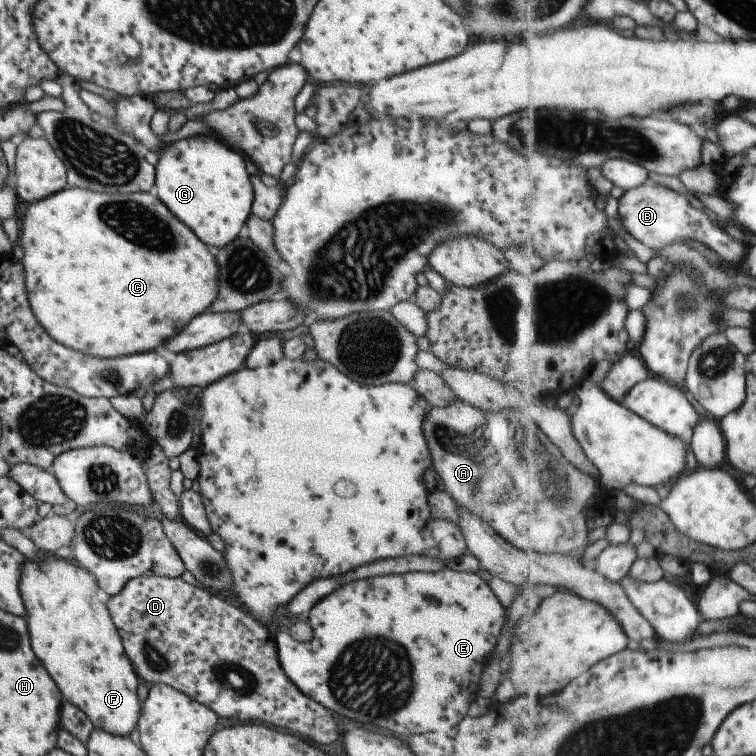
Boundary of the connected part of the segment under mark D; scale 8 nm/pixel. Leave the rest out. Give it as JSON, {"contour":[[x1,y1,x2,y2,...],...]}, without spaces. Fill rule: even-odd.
{"contour":[[143,575,125,583,116,595,109,597,105,606,120,640,123,640,125,656,141,680,164,684,181,691,221,718,271,724,275,728,299,734,301,738,315,744,331,744,337,738,335,722,329,714,331,711,302,693,285,676,267,628,263,628,259,622,223,598,211,594,201,586,185,583,180,576,171,578]]}

